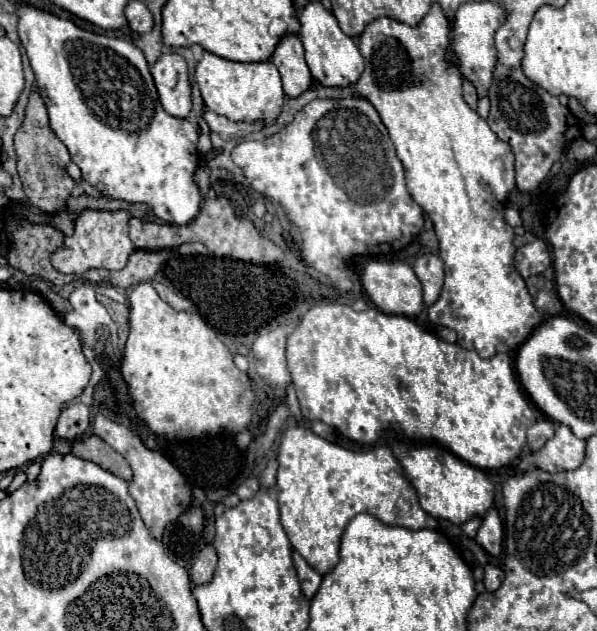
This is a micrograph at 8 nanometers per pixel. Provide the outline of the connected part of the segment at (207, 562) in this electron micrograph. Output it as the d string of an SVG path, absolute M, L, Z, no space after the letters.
M204 545L202 551L198 553L192 569L190 569L190 577L196 585L200 583L208 583L214 575L214 569L216 569L216 561L218 561L218 555L216 555L216 549L214 545Z

